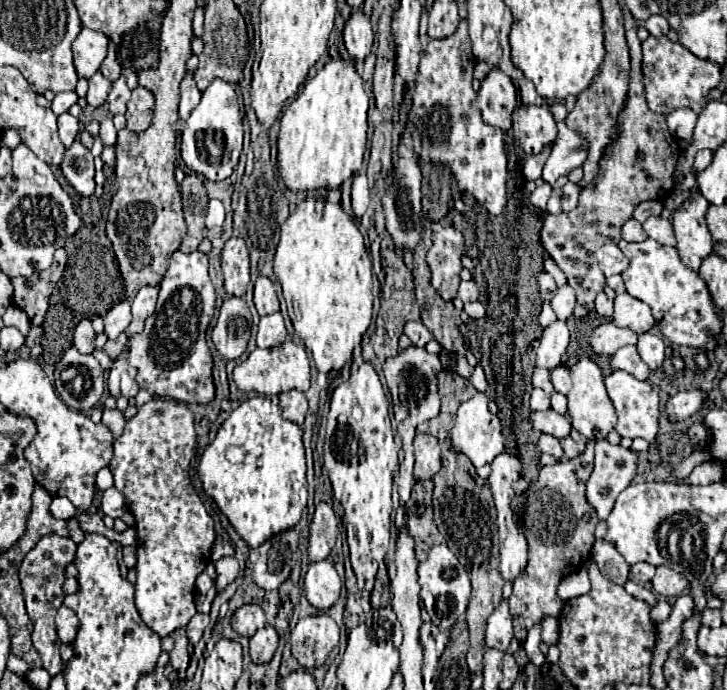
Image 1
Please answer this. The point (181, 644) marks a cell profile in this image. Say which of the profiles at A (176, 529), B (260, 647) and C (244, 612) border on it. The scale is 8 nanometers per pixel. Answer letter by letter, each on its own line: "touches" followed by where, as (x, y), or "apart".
A: touches (177, 629)
B: apart
C: apart

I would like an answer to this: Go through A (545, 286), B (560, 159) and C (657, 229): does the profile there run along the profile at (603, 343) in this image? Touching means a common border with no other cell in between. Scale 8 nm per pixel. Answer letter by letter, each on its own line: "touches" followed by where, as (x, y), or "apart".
A: apart
B: apart
C: apart

